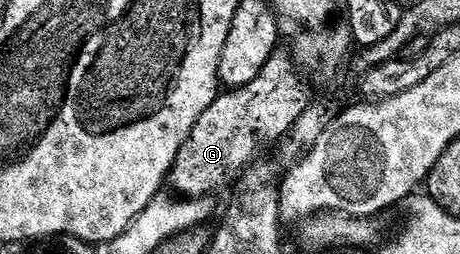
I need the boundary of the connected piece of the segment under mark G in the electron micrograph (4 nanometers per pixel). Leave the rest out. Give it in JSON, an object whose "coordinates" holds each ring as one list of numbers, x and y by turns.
{"coordinates":[[228,90,216,97,210,108,198,116,198,124,194,124,174,160,170,186,172,182,176,194,185,199,203,199,212,196,219,186,235,183,253,165,252,157,258,152,252,130,256,130,256,98,252,98,252,94]]}

